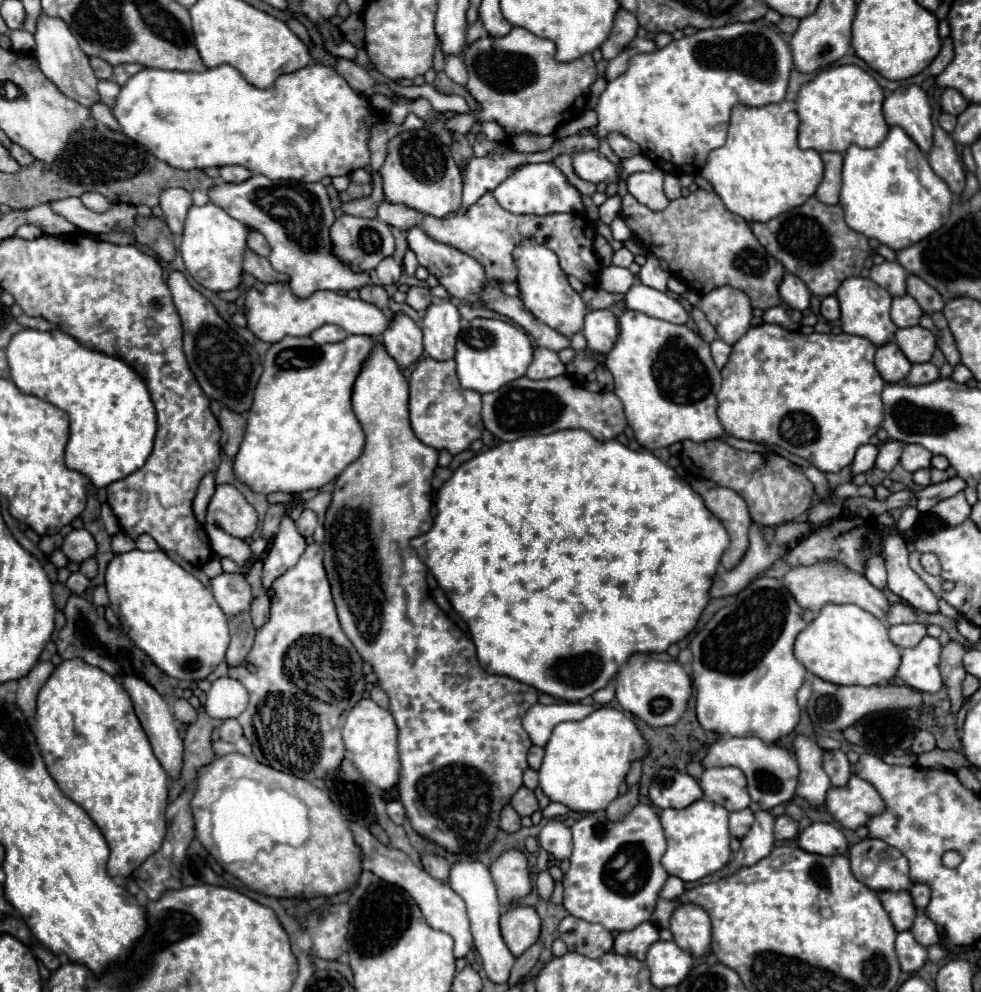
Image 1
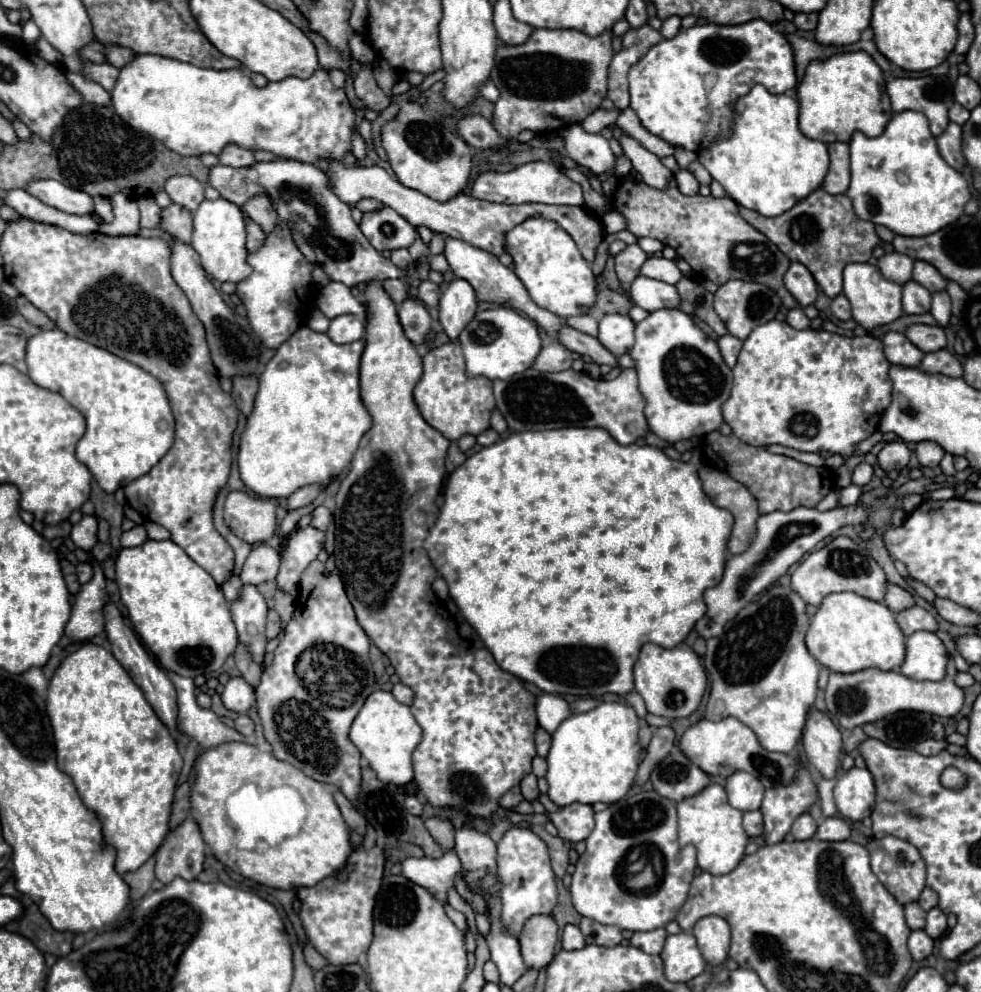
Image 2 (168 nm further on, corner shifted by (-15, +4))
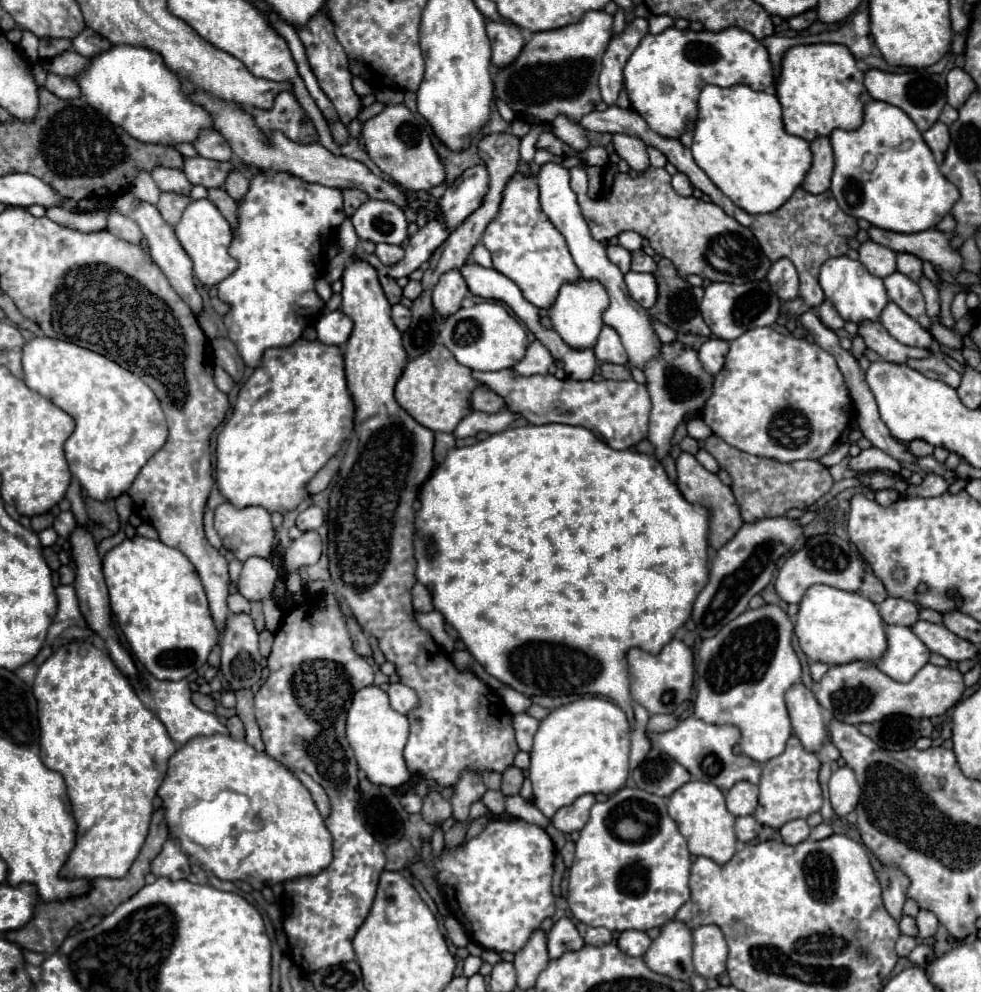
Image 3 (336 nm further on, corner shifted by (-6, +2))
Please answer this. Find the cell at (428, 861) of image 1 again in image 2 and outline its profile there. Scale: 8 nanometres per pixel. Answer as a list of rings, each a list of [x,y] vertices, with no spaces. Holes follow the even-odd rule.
[[[429,817],[429,819],[425,819],[425,827],[431,831],[431,835],[435,837],[435,841],[437,841],[445,851],[449,851],[451,847],[455,847],[455,845],[453,845],[453,843],[455,843],[455,839],[453,839],[455,829],[453,829],[451,821],[443,821],[443,819],[437,819],[437,817]]]

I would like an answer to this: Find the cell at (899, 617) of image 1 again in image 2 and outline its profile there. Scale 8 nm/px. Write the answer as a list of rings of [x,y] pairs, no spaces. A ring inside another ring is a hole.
[[[889,583],[889,585],[887,585],[887,593],[885,593],[885,605],[887,605],[891,611],[899,613],[899,611],[915,605],[915,601],[913,601],[913,597],[911,597],[909,591],[905,591],[905,589],[899,587],[899,585],[891,585],[891,583]]]

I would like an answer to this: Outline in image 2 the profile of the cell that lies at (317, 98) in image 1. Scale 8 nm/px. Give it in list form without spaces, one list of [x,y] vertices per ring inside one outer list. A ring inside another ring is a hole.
[[[135,55],[125,67],[121,67],[111,91],[111,105],[125,123],[149,133],[179,155],[219,155],[227,143],[237,143],[247,149],[263,147],[265,151],[275,151],[275,155],[283,159],[303,163],[315,163],[323,159],[323,155],[343,159],[345,153],[351,151],[351,127],[355,121],[355,111],[345,91],[329,81],[325,69],[317,69],[309,79],[287,77],[259,89],[251,83],[245,71],[203,69],[161,55]]]

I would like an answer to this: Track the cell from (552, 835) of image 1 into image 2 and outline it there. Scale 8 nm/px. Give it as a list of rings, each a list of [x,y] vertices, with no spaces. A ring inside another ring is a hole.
[[[571,803],[557,813],[551,813],[549,819],[559,829],[559,837],[567,839],[571,843],[587,839],[587,835],[593,831],[593,807],[583,803]]]

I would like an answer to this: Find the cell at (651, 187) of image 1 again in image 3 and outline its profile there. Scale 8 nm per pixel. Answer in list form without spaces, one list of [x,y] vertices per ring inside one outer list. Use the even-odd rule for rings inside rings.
[[[616,133],[612,137],[612,145],[620,155],[620,159],[624,159],[630,165],[630,169],[634,169],[636,173],[644,173],[650,167],[646,145],[638,137]]]

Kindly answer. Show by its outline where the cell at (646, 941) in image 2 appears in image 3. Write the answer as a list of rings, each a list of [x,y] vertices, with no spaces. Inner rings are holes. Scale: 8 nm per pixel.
[[[624,931],[618,939],[618,947],[632,957],[642,957],[650,943],[652,939],[644,931]]]

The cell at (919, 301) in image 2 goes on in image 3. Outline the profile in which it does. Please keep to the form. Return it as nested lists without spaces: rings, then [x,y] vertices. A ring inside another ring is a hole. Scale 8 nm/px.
[[[896,271],[884,279],[884,287],[888,291],[890,301],[894,301],[904,313],[908,313],[912,319],[916,319],[922,327],[930,329],[932,319],[926,315],[924,297],[922,297],[918,283],[914,283],[912,279],[908,279],[906,275]]]

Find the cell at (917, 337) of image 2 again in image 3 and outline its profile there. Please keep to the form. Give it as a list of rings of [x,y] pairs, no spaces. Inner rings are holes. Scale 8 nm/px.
[[[888,303],[886,309],[880,315],[880,323],[886,327],[886,331],[900,343],[908,345],[908,347],[922,347],[922,349],[930,349],[932,345],[932,335],[918,325],[918,321],[914,321],[912,317],[908,317],[898,305]]]

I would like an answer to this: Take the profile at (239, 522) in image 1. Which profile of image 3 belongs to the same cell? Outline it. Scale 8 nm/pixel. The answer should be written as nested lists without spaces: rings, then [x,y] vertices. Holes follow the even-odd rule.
[[[222,503],[214,511],[214,529],[238,561],[252,555],[268,557],[272,551],[274,527],[264,507],[238,509],[232,503]]]

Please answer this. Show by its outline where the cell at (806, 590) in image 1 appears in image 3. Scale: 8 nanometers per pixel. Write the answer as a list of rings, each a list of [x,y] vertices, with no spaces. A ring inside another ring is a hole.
[[[818,535],[808,539],[806,545],[794,555],[790,555],[786,563],[780,567],[776,577],[776,593],[786,603],[800,603],[806,589],[820,583],[856,593],[862,587],[862,573],[864,573],[864,559],[850,541],[844,541],[838,535]]]

